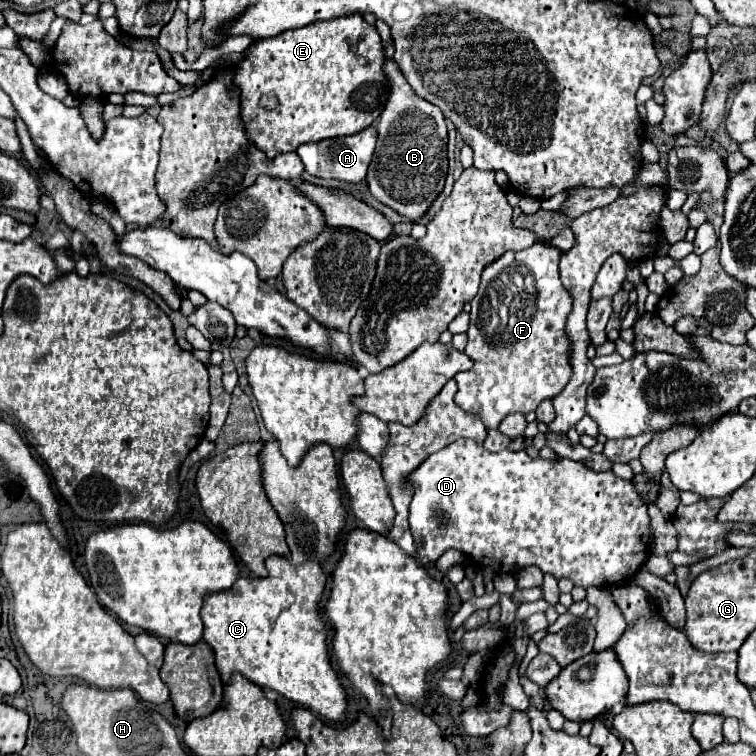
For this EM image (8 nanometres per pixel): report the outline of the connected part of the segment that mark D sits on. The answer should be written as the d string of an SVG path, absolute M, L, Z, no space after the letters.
M456 440L448 446L444 446L442 450L434 452L430 458L426 458L418 470L412 472L412 482L414 482L414 498L412 498L412 506L410 506L410 530L414 532L414 538L422 542L422 548L418 550L418 556L428 558L428 562L436 562L438 556L448 550L448 548L456 548L468 556L472 556L472 560L476 560L478 566L492 566L498 574L502 572L512 572L512 568L526 568L536 564L542 572L554 574L556 578L570 578L576 586L588 588L588 586L602 586L602 584L620 584L630 580L638 568L644 564L646 560L646 552L648 552L648 540L650 540L650 518L648 518L648 508L642 504L640 496L636 494L632 482L618 478L612 470L608 472L594 472L590 468L586 468L582 462L574 462L568 458L560 458L556 462L544 460L544 458L536 458L532 460L526 450L520 452L512 452L512 450L502 450L496 454L490 454L484 450L482 444L478 444L476 440Z

